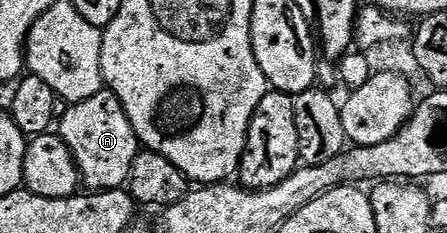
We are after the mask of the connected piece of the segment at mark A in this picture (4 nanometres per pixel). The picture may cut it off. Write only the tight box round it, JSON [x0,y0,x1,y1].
[58,90,138,190]

